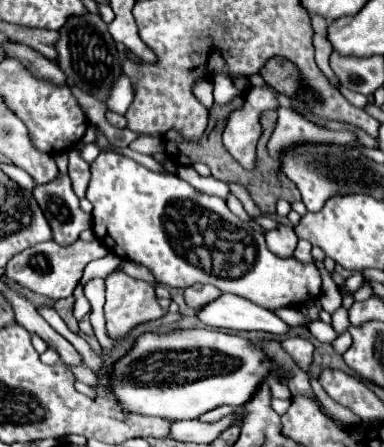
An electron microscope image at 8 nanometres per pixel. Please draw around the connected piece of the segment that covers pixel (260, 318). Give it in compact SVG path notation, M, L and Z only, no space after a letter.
M220 295L198 313L198 319L210 327L232 331L266 331L286 335L292 329L276 313L238 295Z

